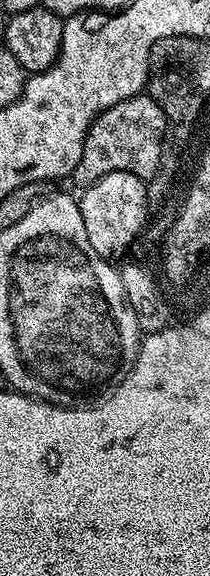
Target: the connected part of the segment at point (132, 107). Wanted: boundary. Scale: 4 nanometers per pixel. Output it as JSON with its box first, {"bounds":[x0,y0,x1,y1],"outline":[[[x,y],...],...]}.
{"bounds":[71,95,163,187],"outline":[[[143,95],[130,97],[106,109],[92,123],[81,147],[81,159],[77,159],[77,167],[71,172],[72,182],[76,181],[79,187],[86,187],[113,171],[125,171],[144,179],[154,175],[149,167],[145,169],[143,165],[149,165],[149,159],[159,157],[159,140],[163,136],[159,125],[149,125],[149,119],[137,119],[141,105],[145,105]]]}

